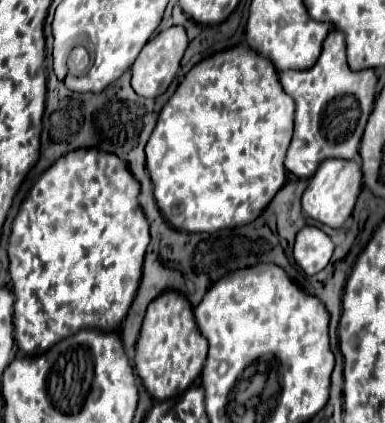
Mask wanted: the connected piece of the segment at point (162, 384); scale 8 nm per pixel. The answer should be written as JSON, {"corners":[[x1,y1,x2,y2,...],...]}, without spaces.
{"corners":[[163,292,149,304,135,348,135,370,143,380,145,390,155,400,167,400,183,394,199,378,205,358,207,340,201,336,195,324,189,300,179,296,179,292]]}

